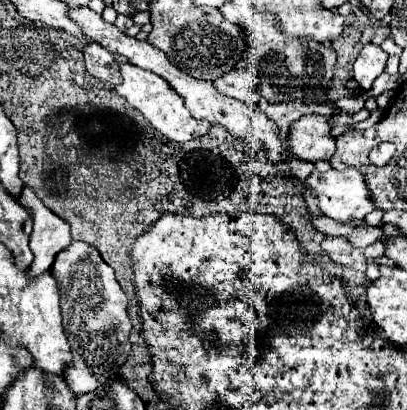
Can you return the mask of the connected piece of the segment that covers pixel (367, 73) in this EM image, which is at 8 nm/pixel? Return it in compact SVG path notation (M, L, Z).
M367 44L353 64L353 78L365 88L371 90L373 80L383 72L387 62L387 52L377 44Z

